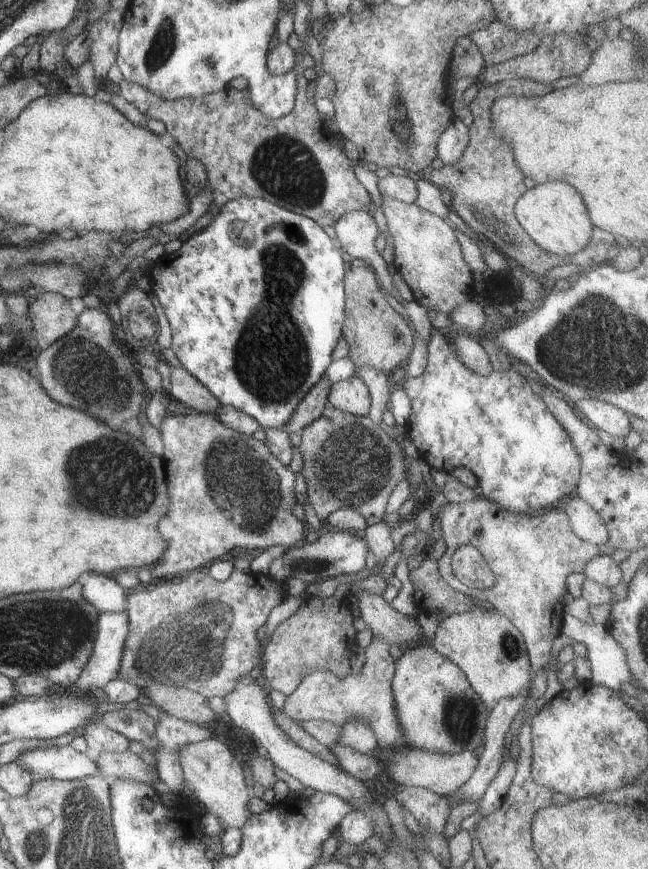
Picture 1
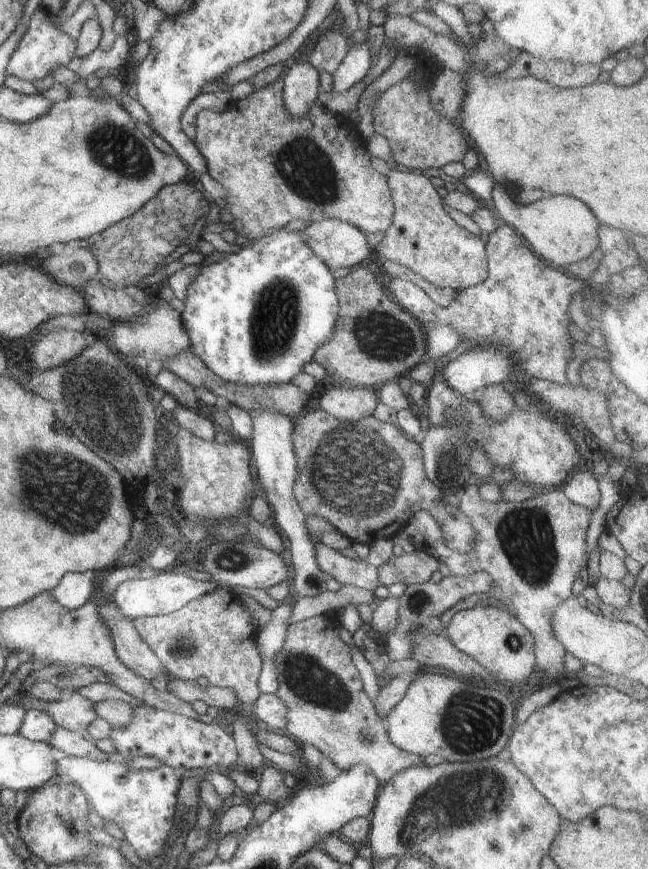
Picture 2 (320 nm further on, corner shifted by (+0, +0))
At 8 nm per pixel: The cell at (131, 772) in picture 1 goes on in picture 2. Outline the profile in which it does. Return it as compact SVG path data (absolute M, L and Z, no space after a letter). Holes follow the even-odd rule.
M56 727L46 743L61 750L65 755L86 757L97 761L108 760L106 753L99 750L94 741L86 740L80 733L62 727Z

